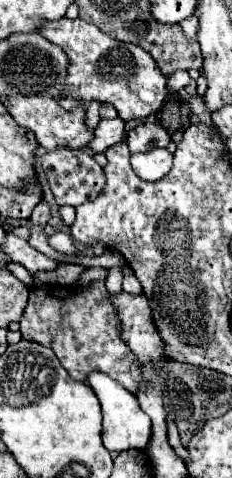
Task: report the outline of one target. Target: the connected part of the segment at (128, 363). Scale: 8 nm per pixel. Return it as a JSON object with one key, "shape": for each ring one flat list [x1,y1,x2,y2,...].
{"shape":[[94,281,88,291,70,291,64,287,32,289,28,305,20,319,20,333,28,341,38,341,50,347,60,359,62,367,76,381,86,381,90,373,106,373,130,393,136,393,140,383,140,369,134,353,118,335,118,317,108,303,104,281]]}

